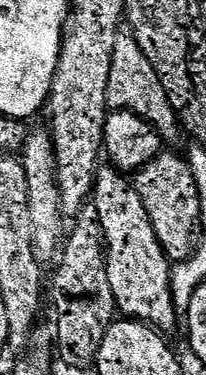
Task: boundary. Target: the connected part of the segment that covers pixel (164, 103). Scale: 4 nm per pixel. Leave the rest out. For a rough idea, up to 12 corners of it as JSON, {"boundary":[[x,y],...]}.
{"boundary":[[119,31],[107,109],[144,118],[167,145],[178,115],[160,74],[129,31]]}

